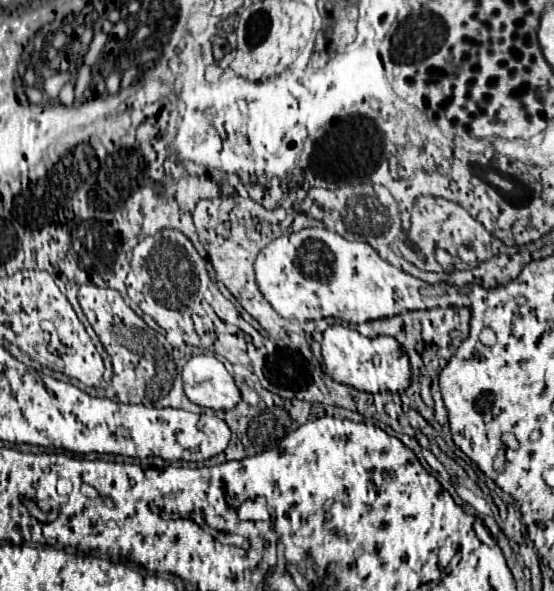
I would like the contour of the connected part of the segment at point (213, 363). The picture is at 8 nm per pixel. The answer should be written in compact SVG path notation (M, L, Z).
M213 354L193 356L185 364L183 388L187 398L203 408L231 410L241 400L233 376Z

